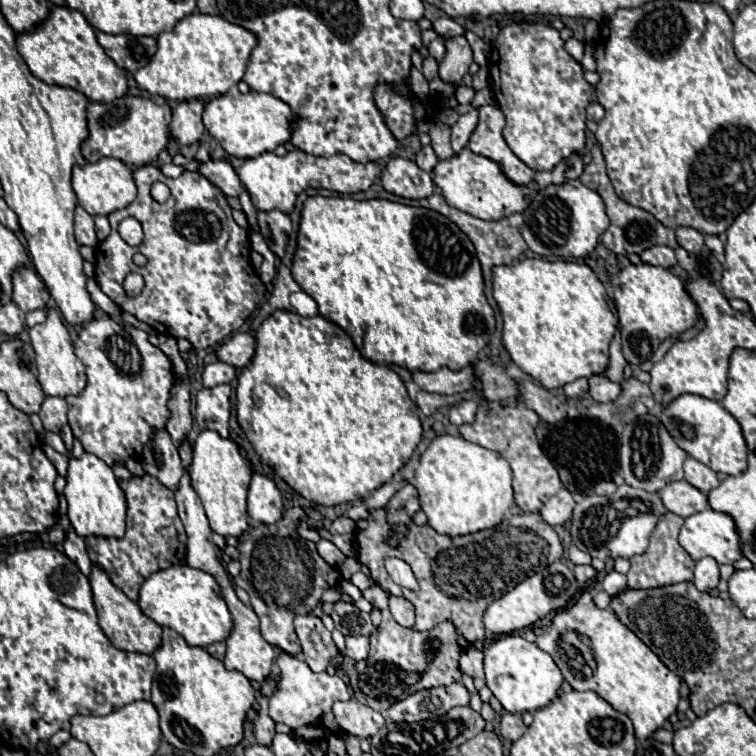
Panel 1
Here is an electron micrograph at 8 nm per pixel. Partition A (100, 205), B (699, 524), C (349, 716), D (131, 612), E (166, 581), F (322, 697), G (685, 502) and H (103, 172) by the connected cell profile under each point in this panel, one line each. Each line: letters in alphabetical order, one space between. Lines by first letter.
A H
B
C
D
E
F
G

